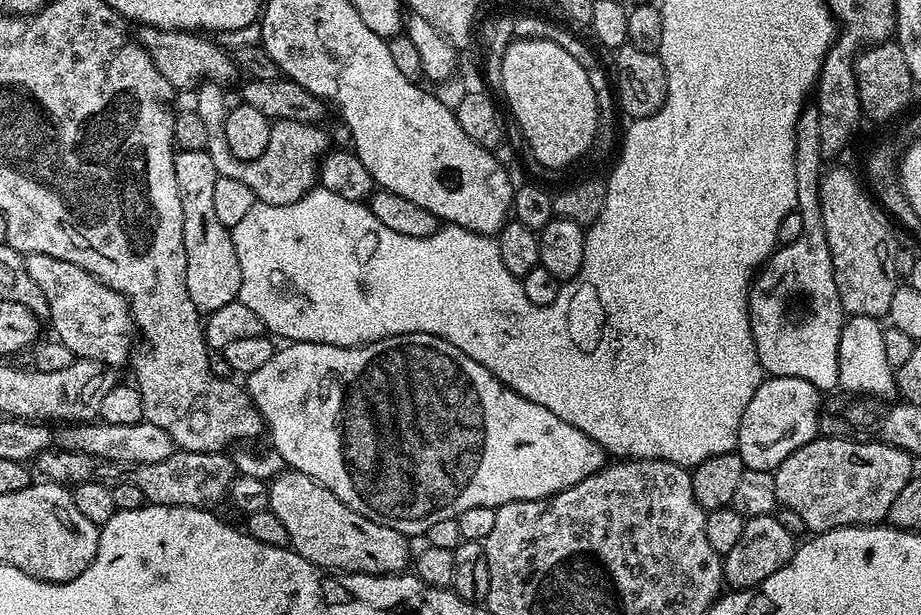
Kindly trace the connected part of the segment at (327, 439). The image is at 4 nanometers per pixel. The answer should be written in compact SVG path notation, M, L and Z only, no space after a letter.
M402 334L387 336L369 344L360 344L357 348L339 348L333 344L318 342L288 342L277 347L276 352L259 370L254 370L246 378L246 391L254 406L264 419L267 435L272 435L271 447L284 459L289 469L306 473L322 486L332 490L343 504L350 506L358 514L378 522L382 526L390 526L390 530L398 530L409 538L419 537L434 522L442 522L442 518L456 519L462 510L470 510L470 506L490 506L499 508L515 500L541 500L547 496L558 494L594 474L606 463L604 447L594 438L582 434L578 426L570 426L570 422L562 422L558 414L550 414L546 406L538 406L538 402L530 402L530 398L522 398L514 390L510 390L486 366L478 366L474 358L462 354L458 346L450 346L450 342L438 338L434 334Z

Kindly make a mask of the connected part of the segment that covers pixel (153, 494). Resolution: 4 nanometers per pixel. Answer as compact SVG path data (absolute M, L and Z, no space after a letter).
M177 450L166 462L137 464L131 469L130 479L142 490L149 504L177 504L183 508L211 509L220 499L229 495L238 473L232 465L231 455L224 452L186 452Z

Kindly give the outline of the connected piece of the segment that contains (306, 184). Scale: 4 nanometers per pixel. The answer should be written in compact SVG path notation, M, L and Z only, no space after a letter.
M203 81L195 91L198 98L196 113L198 118L206 125L206 151L214 162L214 170L217 176L235 178L254 190L257 201L262 204L282 206L290 202L298 202L306 193L311 192L318 184L320 171L320 159L329 151L328 136L325 130L318 124L306 122L290 122L289 120L277 120L270 130L270 142L262 154L258 154L256 160L243 160L234 158L230 154L230 146L226 141L226 118L228 111L223 103L223 85Z

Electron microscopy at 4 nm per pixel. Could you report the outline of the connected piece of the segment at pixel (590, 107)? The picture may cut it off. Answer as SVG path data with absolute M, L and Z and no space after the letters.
M513 40L500 57L498 83L533 158L542 167L564 168L587 154L600 128L600 108L586 70L562 46L545 40Z

